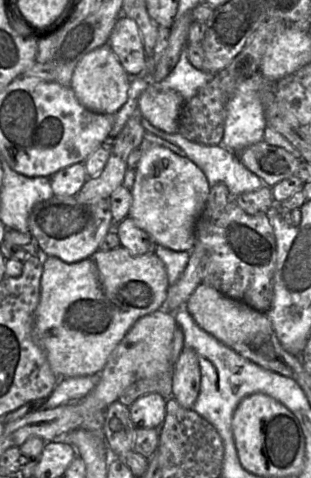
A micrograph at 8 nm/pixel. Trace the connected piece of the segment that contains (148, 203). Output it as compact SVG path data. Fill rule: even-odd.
M143 139L141 157L135 169L135 179L132 188L132 202L129 211L137 227L147 232L156 245L161 245L173 251L191 252L195 244L195 228L208 198L210 185L204 173L186 156L181 157L171 150L147 142Z

